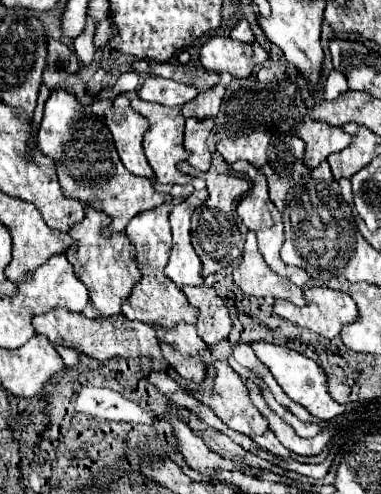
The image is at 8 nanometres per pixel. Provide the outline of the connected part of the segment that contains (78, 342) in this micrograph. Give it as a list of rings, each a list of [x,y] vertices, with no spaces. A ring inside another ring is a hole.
[[[54,309],[46,315],[34,317],[34,327],[40,335],[44,335],[52,345],[64,345],[76,349],[100,363],[120,357],[140,357],[151,347],[159,347],[155,329],[146,327],[144,323],[136,323],[126,319],[124,315],[114,315],[114,319],[88,319],[82,313],[72,313],[66,309]]]

